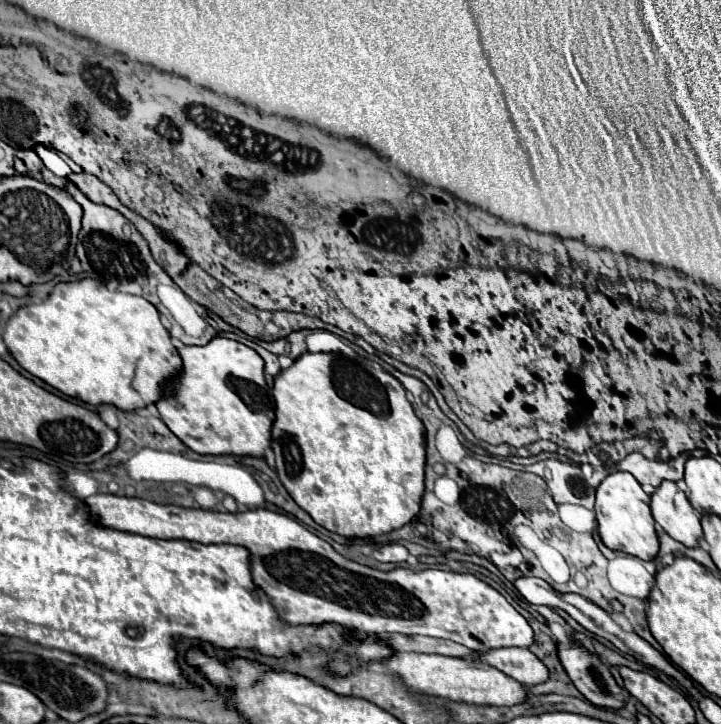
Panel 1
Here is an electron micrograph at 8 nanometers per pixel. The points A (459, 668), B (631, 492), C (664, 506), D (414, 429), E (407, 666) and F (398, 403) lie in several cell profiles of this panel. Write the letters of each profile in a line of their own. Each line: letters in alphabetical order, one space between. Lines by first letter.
A E
B
C
D F

